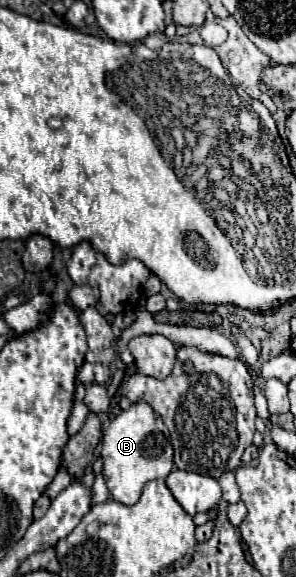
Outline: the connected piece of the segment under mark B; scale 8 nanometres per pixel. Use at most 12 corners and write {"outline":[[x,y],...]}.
{"outline":[[146,402],[110,422],[102,474],[112,500],[136,504],[166,478],[172,442]]}

